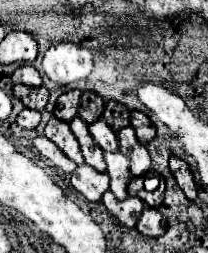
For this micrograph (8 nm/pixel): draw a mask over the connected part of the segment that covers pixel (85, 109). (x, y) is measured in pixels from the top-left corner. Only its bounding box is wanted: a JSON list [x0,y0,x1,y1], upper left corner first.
[79,92,105,124]

